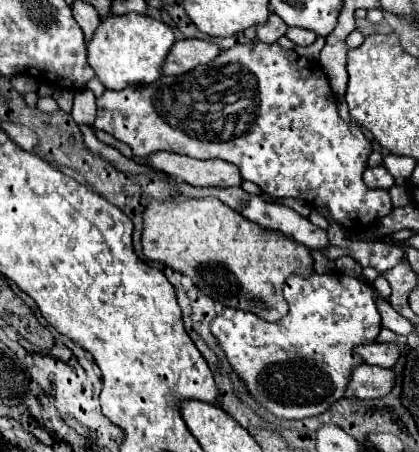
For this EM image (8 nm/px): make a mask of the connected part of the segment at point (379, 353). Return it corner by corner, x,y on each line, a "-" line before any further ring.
372,342
366,346
358,346
356,352
362,356
362,360
366,364
374,364
374,366
382,366
382,368
392,368
400,358
398,344

